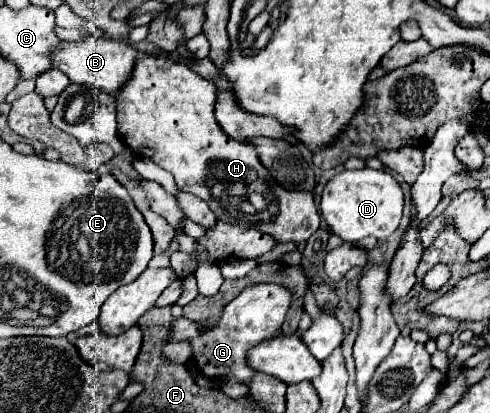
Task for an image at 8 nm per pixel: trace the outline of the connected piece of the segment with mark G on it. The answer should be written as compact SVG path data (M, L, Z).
M253 285L247 287L237 299L233 299L221 313L221 321L213 325L213 329L201 333L197 329L197 325L189 319L177 319L173 323L171 341L189 341L193 347L193 357L191 361L195 363L195 367L205 373L207 377L215 377L221 379L223 375L229 377L237 377L241 383L251 379L251 375L255 373L249 365L247 365L247 351L261 343L263 339L275 337L279 335L281 323L285 319L285 313L289 309L291 303L291 293L285 287L279 285Z

